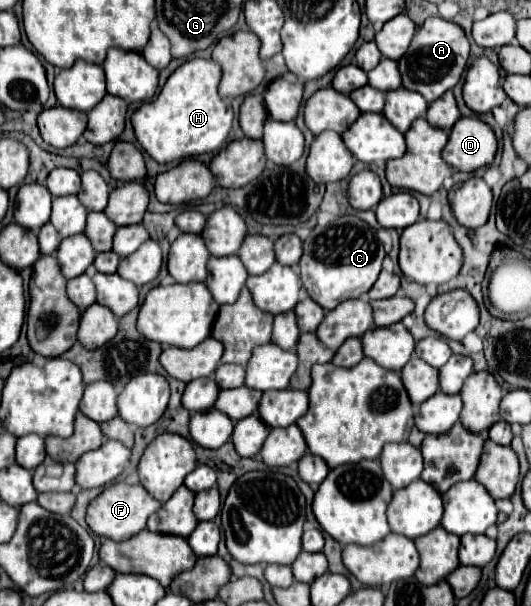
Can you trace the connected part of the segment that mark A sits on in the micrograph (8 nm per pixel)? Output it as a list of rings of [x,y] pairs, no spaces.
[[[427,18],[427,22],[417,28],[417,34],[413,36],[407,54],[399,60],[403,88],[423,94],[423,98],[427,98],[427,102],[431,104],[461,80],[461,74],[467,66],[467,58],[469,40],[463,28],[443,18]]]

